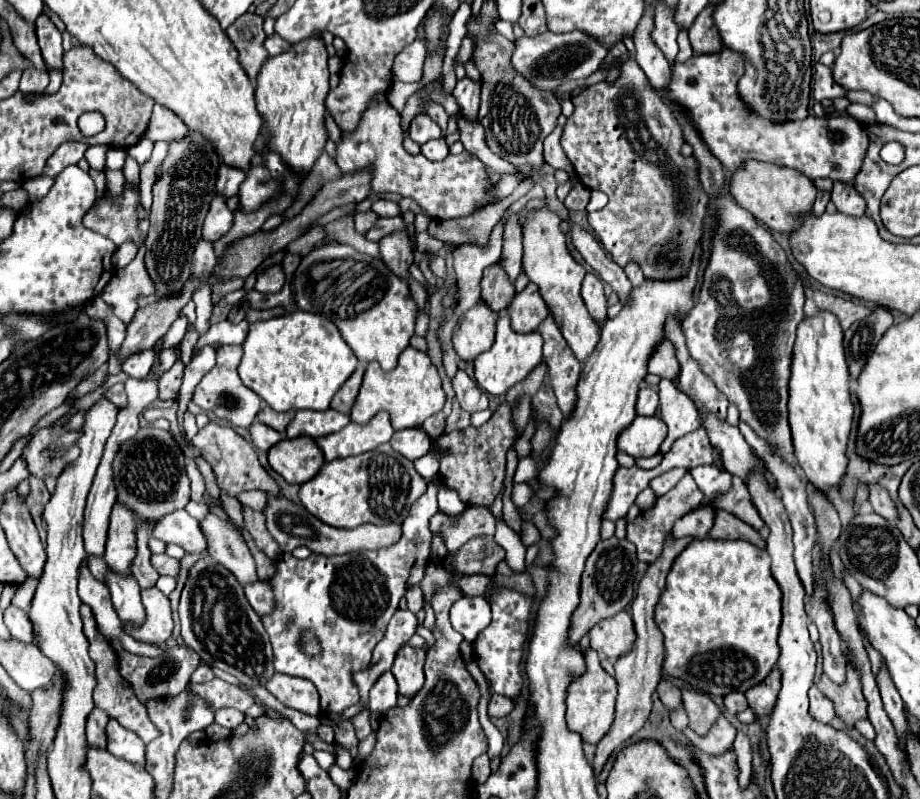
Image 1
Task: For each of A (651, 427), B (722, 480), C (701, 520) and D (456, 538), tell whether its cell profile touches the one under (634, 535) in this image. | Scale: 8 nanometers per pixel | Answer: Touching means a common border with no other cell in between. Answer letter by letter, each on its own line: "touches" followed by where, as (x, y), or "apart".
A: apart
B: touches (697, 485)
C: touches (682, 516)
D: apart

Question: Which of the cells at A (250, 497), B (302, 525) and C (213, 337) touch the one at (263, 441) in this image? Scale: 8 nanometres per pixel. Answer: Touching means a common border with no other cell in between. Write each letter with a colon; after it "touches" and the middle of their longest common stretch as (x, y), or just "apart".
A: apart
B: apart
C: apart

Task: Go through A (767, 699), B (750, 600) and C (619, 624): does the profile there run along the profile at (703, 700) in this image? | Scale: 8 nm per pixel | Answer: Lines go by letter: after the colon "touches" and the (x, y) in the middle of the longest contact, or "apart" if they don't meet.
A: apart
B: touches (697, 690)
C: apart

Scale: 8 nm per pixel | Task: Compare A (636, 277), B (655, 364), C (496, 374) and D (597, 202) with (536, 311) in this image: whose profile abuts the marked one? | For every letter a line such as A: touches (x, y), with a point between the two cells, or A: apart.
A: apart
B: apart
C: touches (517, 331)
D: apart

